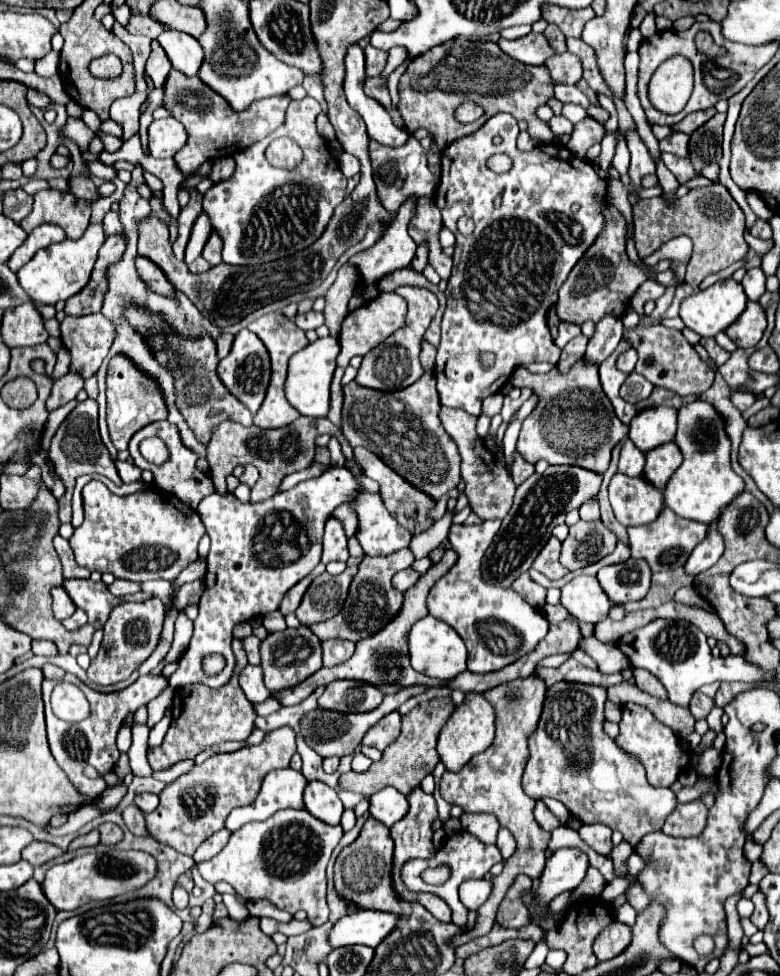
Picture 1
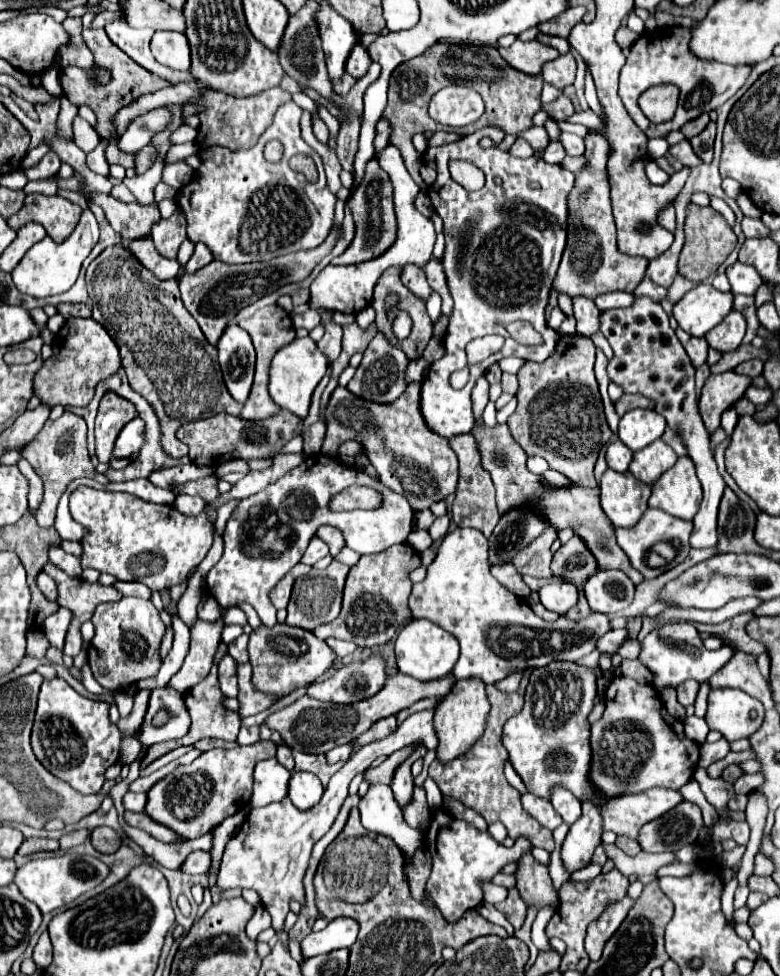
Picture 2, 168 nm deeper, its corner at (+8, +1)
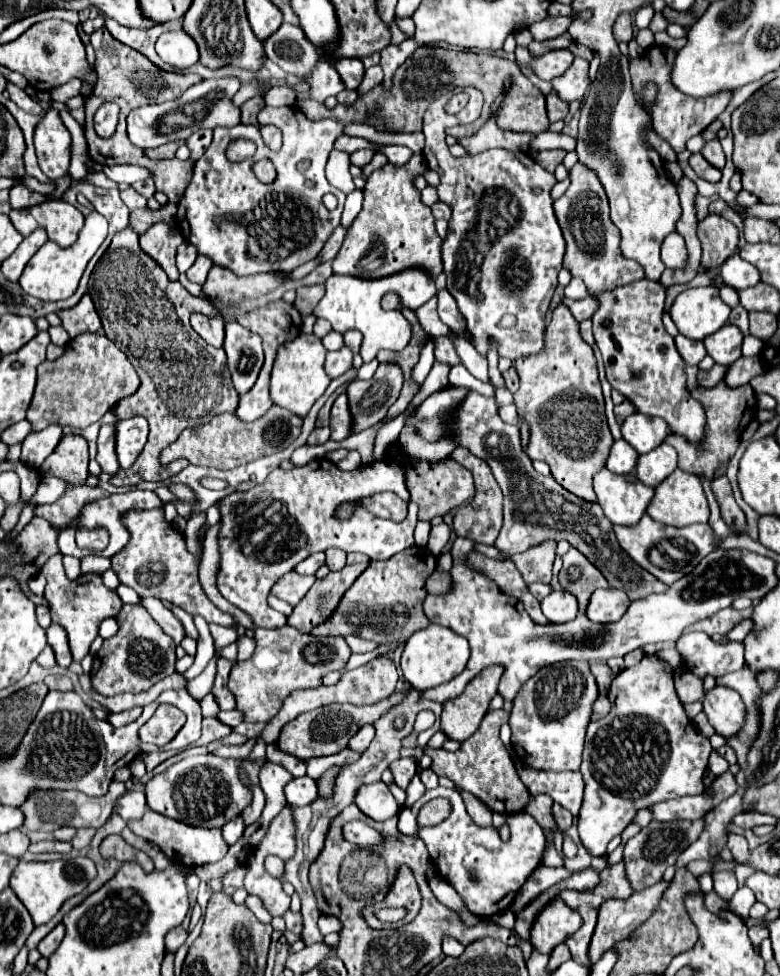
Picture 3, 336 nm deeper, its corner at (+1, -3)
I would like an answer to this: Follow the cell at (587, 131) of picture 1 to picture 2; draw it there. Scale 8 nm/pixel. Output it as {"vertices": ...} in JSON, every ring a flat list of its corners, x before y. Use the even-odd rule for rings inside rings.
{"vertices":[[588,131,584,137,586,159,590,167,582,173,576,173,576,189,568,197,570,217,568,217,568,243,564,257,560,261,554,289,568,295,570,299,588,297,596,299,598,295,610,291,634,291,644,279,648,263,644,257,630,257,618,251,616,247,616,229,614,215,610,213,610,185,606,181,606,153,608,145,602,141,602,135]]}

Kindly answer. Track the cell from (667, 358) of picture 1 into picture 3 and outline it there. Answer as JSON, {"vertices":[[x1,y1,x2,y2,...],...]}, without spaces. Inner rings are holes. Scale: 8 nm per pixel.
{"vertices":[[641,279,609,293,595,295,599,309,593,313,593,337,603,355,607,381,625,399,629,399,637,411,653,417,661,417,669,423,673,433,685,435,693,443,701,443,705,431,705,411,685,387,685,361,675,349,673,337,663,327,665,289,657,281]]}

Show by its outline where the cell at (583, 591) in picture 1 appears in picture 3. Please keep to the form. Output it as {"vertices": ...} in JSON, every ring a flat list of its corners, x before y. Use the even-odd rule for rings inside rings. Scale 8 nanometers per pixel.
{"vertices":[[553,591,541,601,541,609,549,623,565,623,577,615,577,599,567,591]]}

